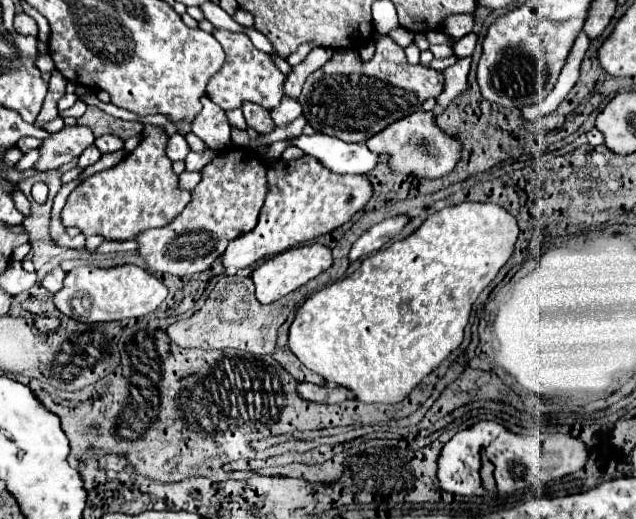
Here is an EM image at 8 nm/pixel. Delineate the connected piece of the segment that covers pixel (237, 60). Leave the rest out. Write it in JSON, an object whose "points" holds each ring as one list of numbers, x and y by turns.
{"points":[[213,29,213,37,217,37,217,41,221,43,221,47,225,51,225,63,217,71,217,75,213,75,209,79,205,95,225,111,241,107,245,101,257,103,257,105,265,107,267,111,275,109,283,97,281,83,285,83,285,75,277,69,273,59,267,53,259,51,245,33]]}

